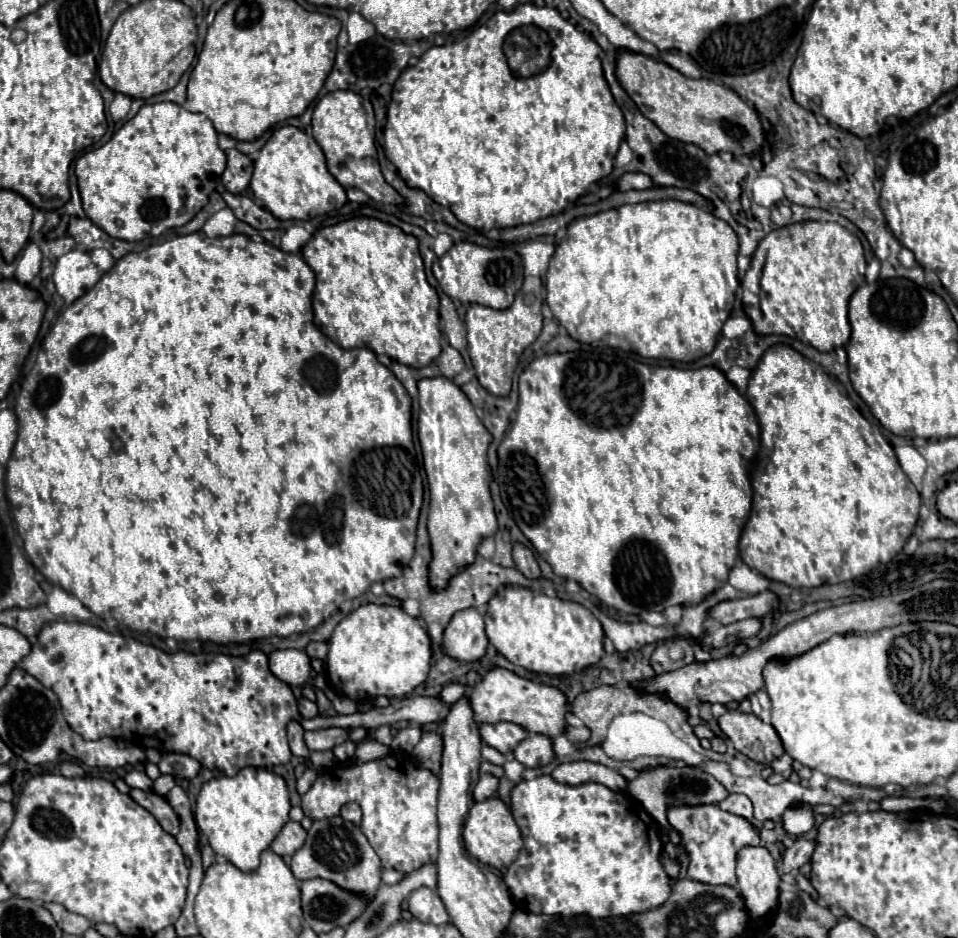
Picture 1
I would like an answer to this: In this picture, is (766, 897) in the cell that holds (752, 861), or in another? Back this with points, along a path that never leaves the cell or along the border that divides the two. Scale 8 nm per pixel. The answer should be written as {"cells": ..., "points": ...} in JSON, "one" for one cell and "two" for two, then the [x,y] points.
{"cells":"one","points":[[770,890]]}

